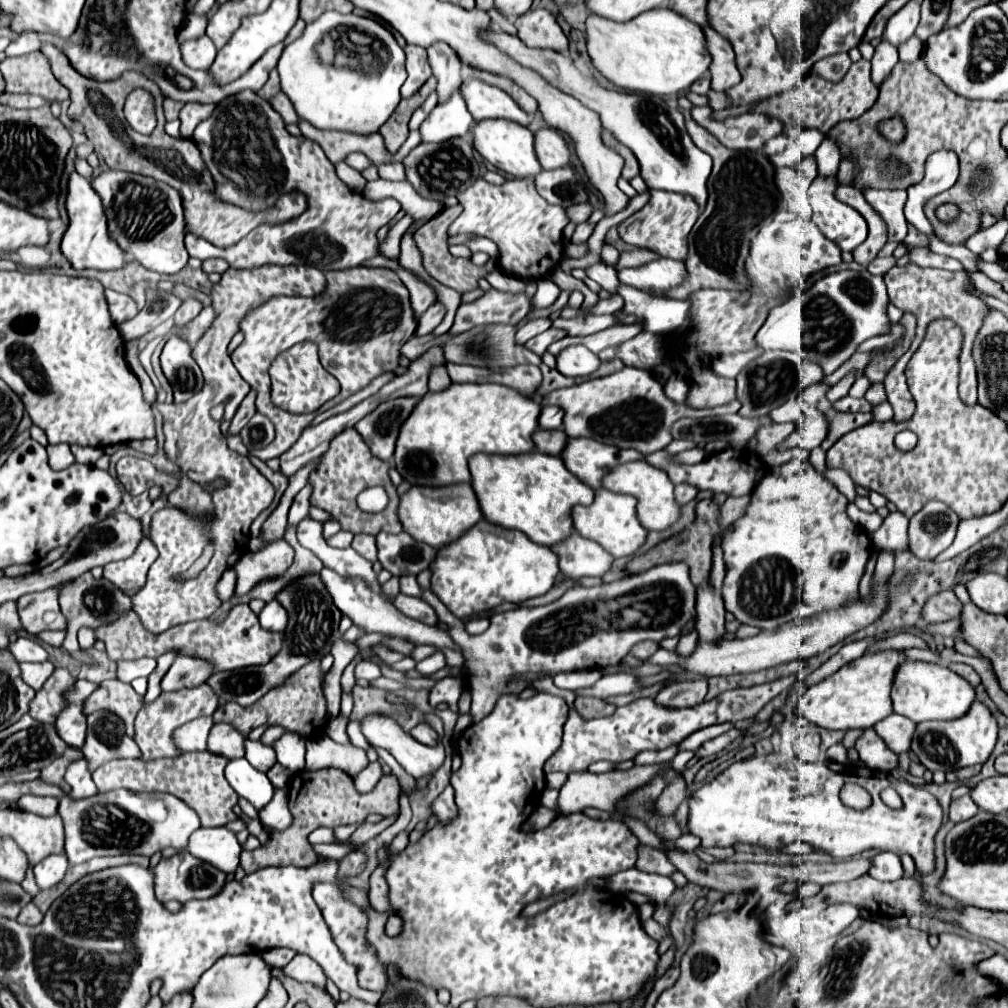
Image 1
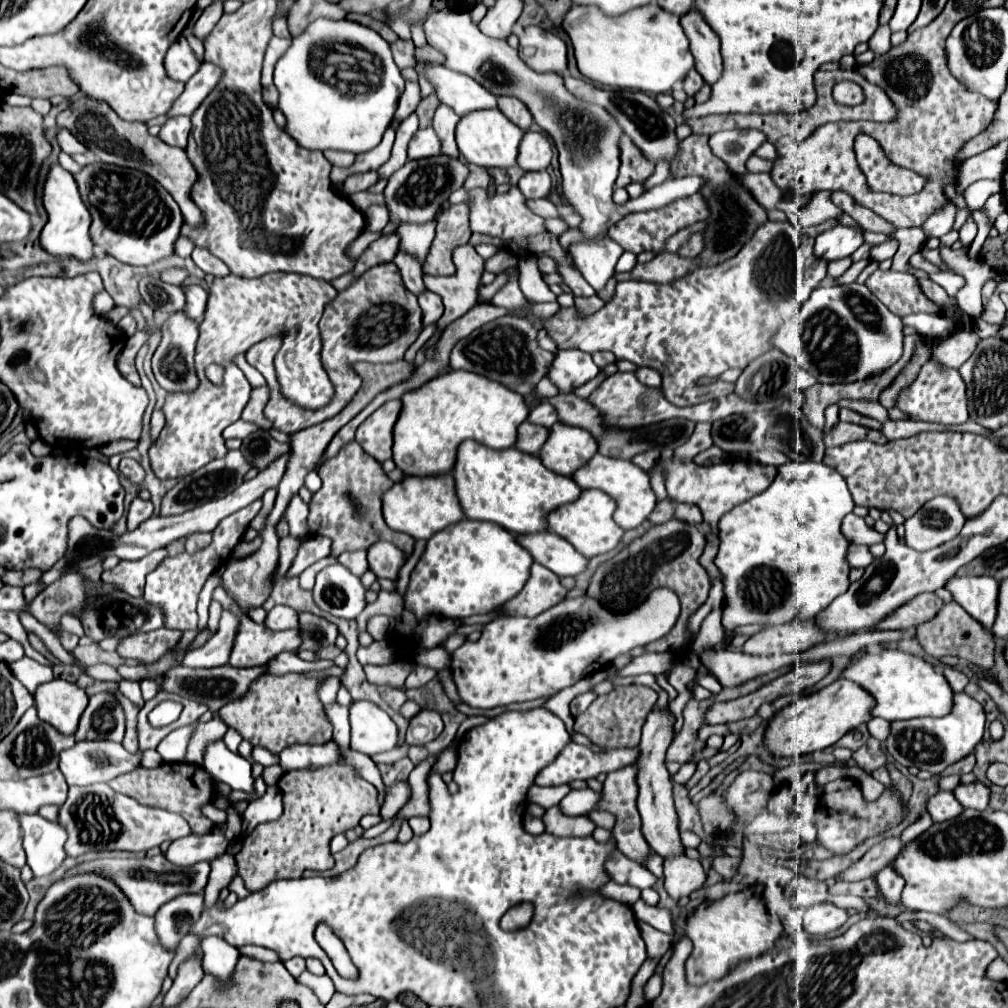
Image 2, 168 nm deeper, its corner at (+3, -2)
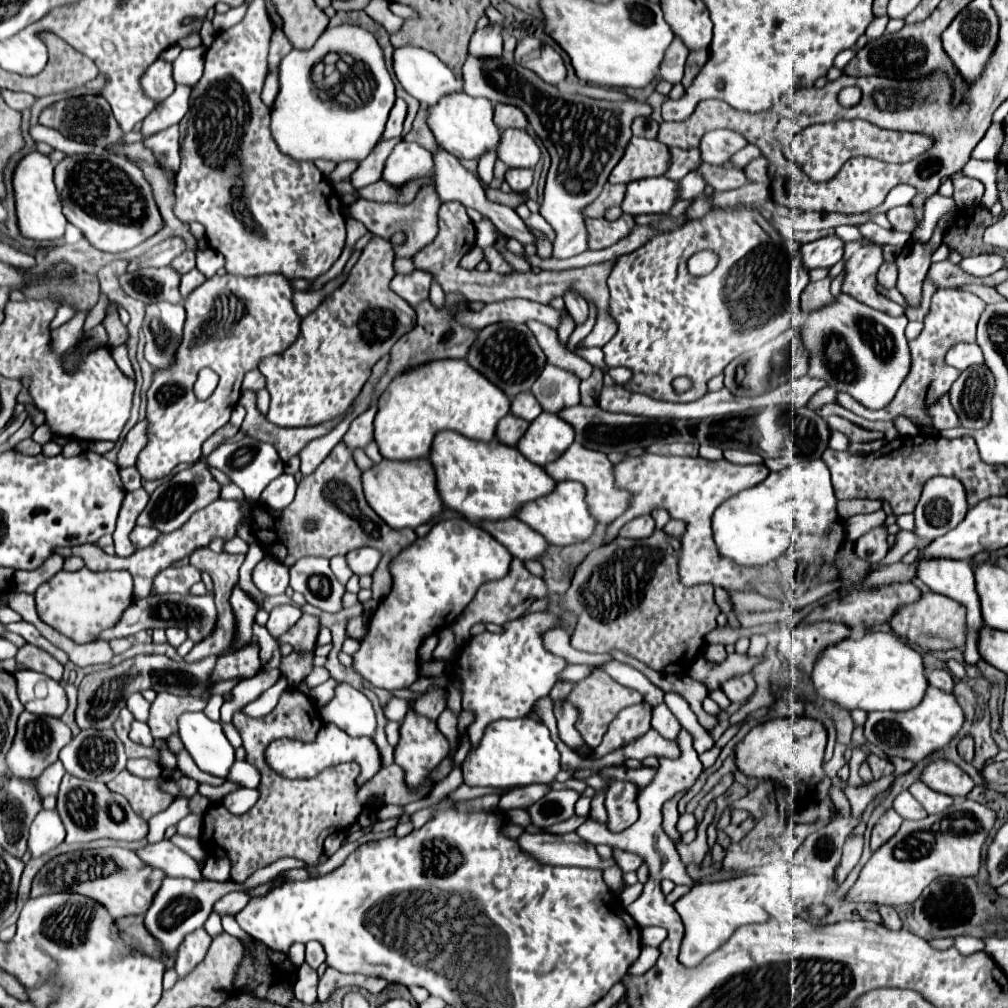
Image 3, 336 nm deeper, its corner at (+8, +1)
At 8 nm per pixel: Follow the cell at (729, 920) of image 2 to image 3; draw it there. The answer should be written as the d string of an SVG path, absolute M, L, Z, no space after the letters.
M744 875L718 883L700 883L674 903L674 909L684 921L686 935L680 949L680 963L686 967L700 965L710 953L722 947L738 927L750 923L764 923L770 919L766 909L758 903L758 877Z

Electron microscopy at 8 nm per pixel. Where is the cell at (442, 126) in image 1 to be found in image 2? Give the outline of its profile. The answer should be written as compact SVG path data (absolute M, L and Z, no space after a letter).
M433 128L417 130L415 136L409 142L407 156L409 160L421 160L421 158L431 158L439 154L439 138Z

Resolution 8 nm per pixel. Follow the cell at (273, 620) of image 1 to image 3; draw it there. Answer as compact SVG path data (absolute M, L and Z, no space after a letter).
M278 605L270 611L270 619L266 623L266 629L270 631L272 637L278 637L286 629L290 629L300 619L300 615L302 615L302 611L294 605Z

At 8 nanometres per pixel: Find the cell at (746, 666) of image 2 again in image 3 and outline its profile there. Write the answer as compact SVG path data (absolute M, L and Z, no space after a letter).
M744 673L722 683L722 691L728 695L730 701L744 701L754 693L754 689L756 689L756 683L752 673Z

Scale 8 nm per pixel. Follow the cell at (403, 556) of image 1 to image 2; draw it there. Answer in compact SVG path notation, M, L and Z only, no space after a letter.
M375 542L371 548L367 548L367 562L369 570L377 578L395 580L399 576L401 566L405 564L405 556L391 542Z

